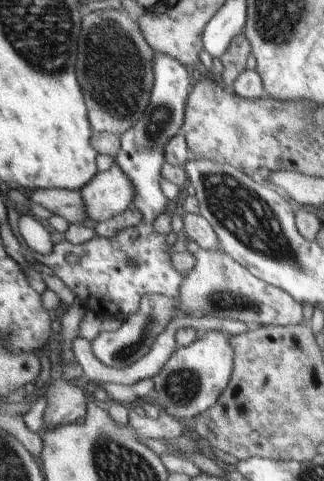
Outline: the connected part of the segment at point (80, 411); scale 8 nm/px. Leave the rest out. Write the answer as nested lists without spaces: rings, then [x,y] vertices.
[[[59,379],[46,389],[46,428],[79,422],[87,415],[87,397],[83,387],[77,387],[69,383],[69,380]]]

